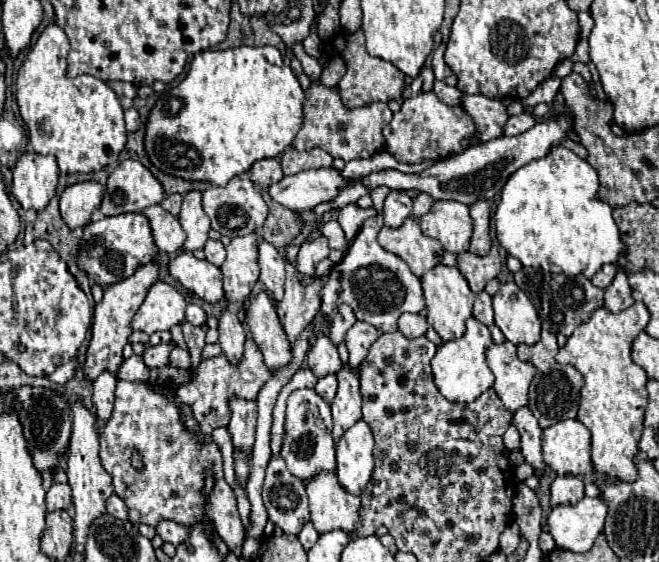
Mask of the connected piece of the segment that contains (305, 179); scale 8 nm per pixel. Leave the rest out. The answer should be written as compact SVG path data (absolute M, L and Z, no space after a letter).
M319 168L285 176L281 182L269 186L269 196L293 212L305 212L333 200L345 186L335 168Z

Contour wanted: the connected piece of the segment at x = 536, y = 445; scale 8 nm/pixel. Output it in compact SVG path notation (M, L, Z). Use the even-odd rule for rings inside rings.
M519 408L513 414L513 424L517 426L519 434L521 434L521 454L523 458L535 468L535 476L543 478L545 476L545 462L543 462L543 454L541 454L541 428L535 420L535 416L531 414L531 410Z

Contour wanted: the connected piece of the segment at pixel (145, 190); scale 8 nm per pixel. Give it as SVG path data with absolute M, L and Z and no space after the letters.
M123 160L109 176L101 202L101 214L117 216L141 212L165 198L161 182L137 160Z

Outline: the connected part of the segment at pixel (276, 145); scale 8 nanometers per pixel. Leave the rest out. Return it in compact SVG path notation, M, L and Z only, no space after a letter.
M275 46L205 50L193 58L185 80L163 92L155 102L147 122L145 150L151 164L171 176L207 180L211 184L225 186L233 176L247 172L253 162L261 158L275 158L291 146L303 122L303 102L305 92Z

